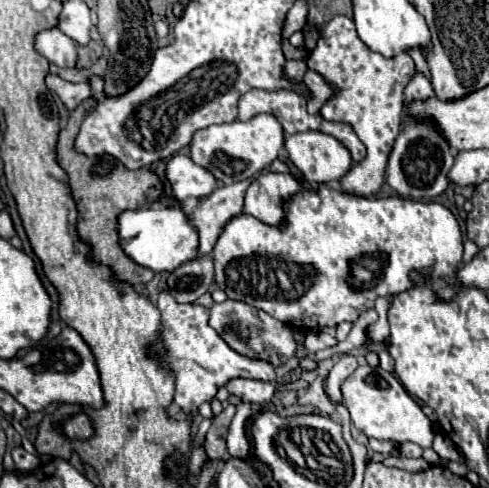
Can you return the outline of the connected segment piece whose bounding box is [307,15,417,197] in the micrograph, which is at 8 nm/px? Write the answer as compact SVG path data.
M341 15L333 17L333 21L321 29L317 47L307 57L307 67L319 73L333 87L333 95L321 107L321 115L327 121L351 125L357 137L367 147L365 159L361 163L355 163L349 173L339 181L341 191L349 195L373 197L381 191L381 185L385 183L387 157L401 129L403 89L417 73L413 59L407 53L385 59L383 55L369 51L369 47L365 47L365 43L359 39L353 19Z

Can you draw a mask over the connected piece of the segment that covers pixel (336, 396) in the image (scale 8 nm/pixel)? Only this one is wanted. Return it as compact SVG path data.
M343 355L335 367L331 369L329 377L327 377L327 395L331 399L331 403L343 403L341 399L341 383L357 369L357 359L353 355Z

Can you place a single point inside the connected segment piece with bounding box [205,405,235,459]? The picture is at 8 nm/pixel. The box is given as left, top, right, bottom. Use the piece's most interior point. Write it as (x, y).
(215, 445)

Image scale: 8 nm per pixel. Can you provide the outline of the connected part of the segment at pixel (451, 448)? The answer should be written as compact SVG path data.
M443 434L435 435L432 448L441 459L464 462L461 451L450 439L447 439L447 437L445 437Z

